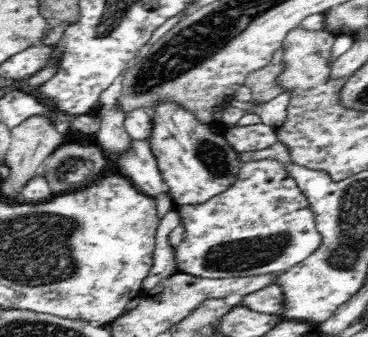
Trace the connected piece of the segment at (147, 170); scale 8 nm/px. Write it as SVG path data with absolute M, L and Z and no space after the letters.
M132 139L130 149L118 153L116 159L120 172L131 180L136 191L154 198L169 192L168 185L160 174L156 156L152 154L152 148L147 141Z

